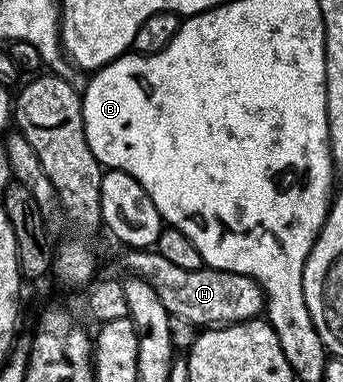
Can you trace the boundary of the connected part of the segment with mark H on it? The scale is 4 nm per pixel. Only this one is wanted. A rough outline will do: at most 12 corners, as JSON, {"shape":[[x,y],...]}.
{"shape":[[132,248],[127,273],[158,292],[173,319],[215,328],[259,318],[250,276],[178,268]]}

